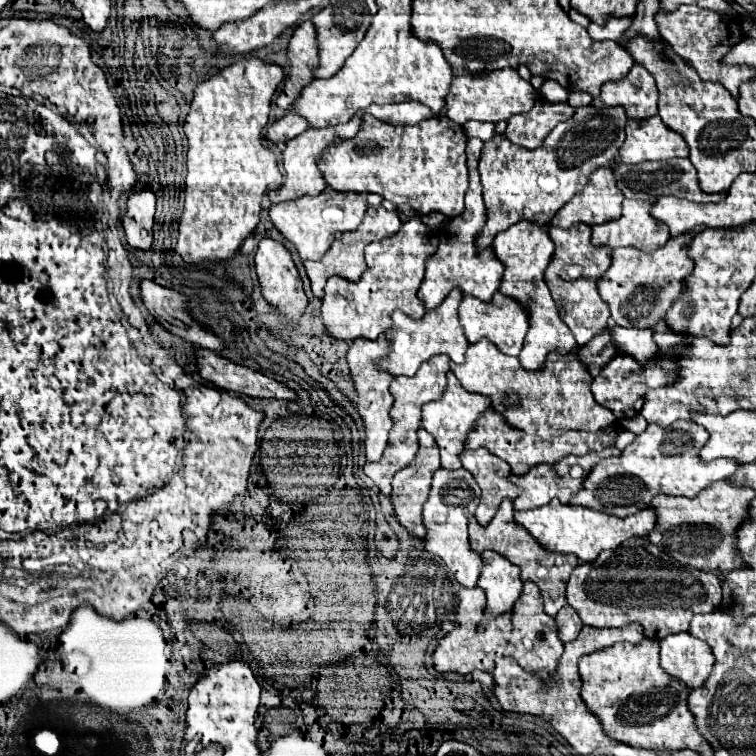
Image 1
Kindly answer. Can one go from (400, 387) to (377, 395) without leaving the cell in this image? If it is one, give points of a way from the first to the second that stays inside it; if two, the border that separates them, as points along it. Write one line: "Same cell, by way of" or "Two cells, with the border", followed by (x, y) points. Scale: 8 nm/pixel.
Two cells, with the border (367, 462), (377, 463), (382, 458), (384, 449), (387, 447), (389, 430), (393, 425), (389, 414), (393, 403), (389, 386), (393, 377)

